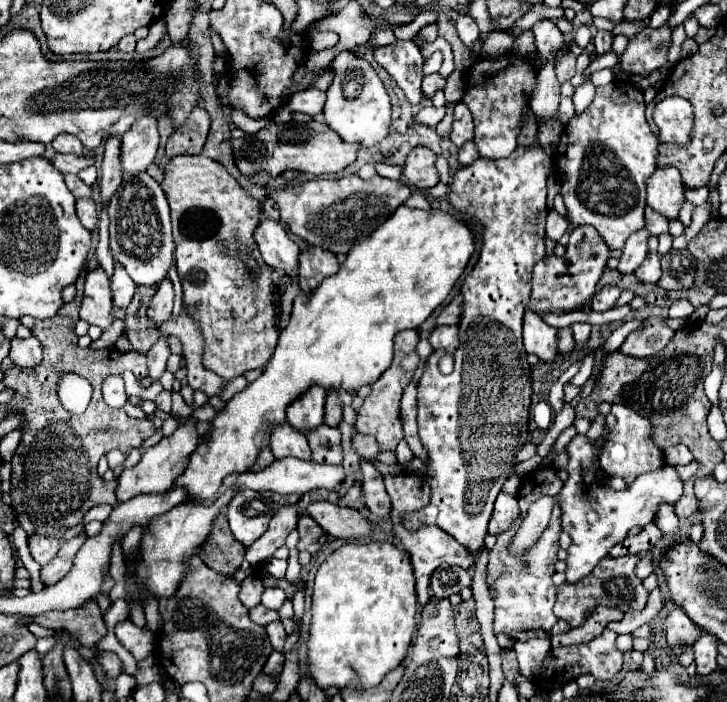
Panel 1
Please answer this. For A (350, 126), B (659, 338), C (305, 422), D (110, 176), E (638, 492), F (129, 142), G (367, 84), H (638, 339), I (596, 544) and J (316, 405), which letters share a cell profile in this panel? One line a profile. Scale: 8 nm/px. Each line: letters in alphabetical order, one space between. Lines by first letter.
A G
B H
C J
D
E I
F

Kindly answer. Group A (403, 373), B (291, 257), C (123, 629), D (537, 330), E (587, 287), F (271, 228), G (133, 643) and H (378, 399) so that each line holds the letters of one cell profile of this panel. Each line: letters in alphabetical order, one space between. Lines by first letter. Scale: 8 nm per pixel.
A H
B F
C G
D
E

